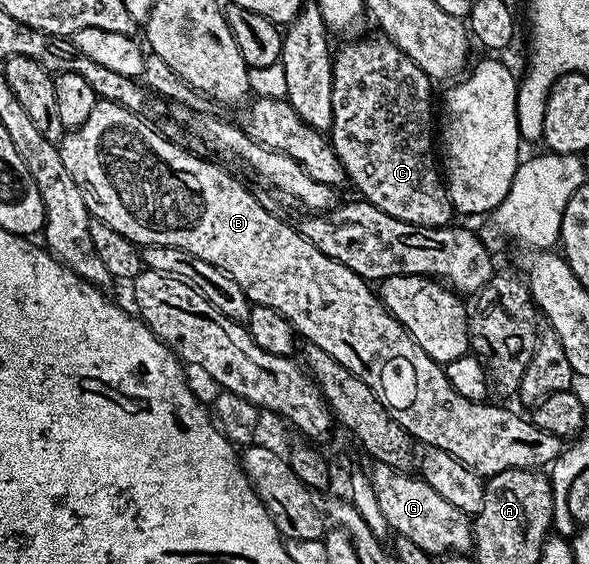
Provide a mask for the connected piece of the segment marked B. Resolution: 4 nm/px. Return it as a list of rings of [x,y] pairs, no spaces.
[[[99,100],[99,102],[96,104],[96,108],[92,108],[92,116],[88,116],[88,120],[84,123],[83,126],[78,127],[77,130],[69,131],[61,139],[60,142],[60,149],[62,152],[62,159],[64,160],[64,168],[68,168],[68,176],[72,176],[72,180],[76,180],[76,184],[79,186],[80,189],[82,189],[82,195],[84,196],[84,200],[86,201],[86,207],[90,210],[90,216],[91,218],[98,218],[100,219],[104,224],[108,224],[108,228],[112,228],[116,232],[120,232],[120,236],[124,236],[129,242],[134,243],[135,246],[141,248],[143,246],[151,246],[152,244],[164,244],[165,246],[171,246],[172,248],[180,248],[184,252],[192,252],[192,256],[200,256],[200,260],[208,260],[208,264],[216,264],[216,268],[220,268],[227,274],[228,276],[232,276],[232,280],[236,280],[236,284],[240,284],[240,288],[244,292],[244,296],[248,301],[250,301],[251,304],[256,306],[267,306],[268,308],[272,308],[276,312],[280,312],[280,316],[284,316],[286,319],[289,320],[290,325],[294,327],[295,331],[299,335],[302,334],[307,343],[310,343],[312,345],[315,345],[316,348],[323,349],[324,352],[328,354],[328,356],[332,356],[333,360],[338,361],[340,364],[344,366],[344,368],[348,369],[349,372],[352,372],[352,374],[356,377],[359,377],[360,380],[365,382],[365,384],[368,384],[368,388],[372,390],[372,392],[375,393],[375,396],[379,398],[379,400],[383,403],[383,405],[386,406],[386,411],[397,421],[400,425],[403,426],[403,428],[407,431],[407,433],[410,434],[410,436],[417,440],[419,443],[422,441],[422,444],[425,444],[426,446],[435,446],[436,448],[440,448],[444,452],[448,452],[452,456],[456,456],[456,460],[460,460],[465,464],[465,466],[470,467],[471,470],[475,470],[476,473],[483,475],[483,476],[489,476],[492,474],[499,474],[500,472],[504,472],[505,470],[537,470],[539,468],[546,468],[549,467],[553,462],[558,459],[559,454],[562,453],[564,449],[564,442],[563,439],[557,438],[555,434],[549,434],[548,432],[544,432],[533,420],[531,420],[529,417],[521,418],[518,414],[513,414],[510,410],[505,410],[502,406],[489,406],[489,401],[483,400],[481,402],[473,402],[472,400],[468,400],[464,396],[460,396],[460,392],[456,392],[456,388],[452,388],[452,384],[448,380],[448,376],[446,375],[446,371],[444,369],[443,363],[437,362],[436,360],[432,360],[432,356],[428,356],[428,352],[424,352],[424,348],[420,348],[420,344],[416,344],[416,340],[412,340],[412,336],[406,331],[402,325],[398,323],[397,320],[390,315],[389,312],[386,310],[386,305],[382,303],[382,299],[378,297],[377,293],[372,289],[371,283],[367,281],[367,279],[361,278],[359,274],[356,272],[352,272],[348,268],[344,268],[344,264],[340,264],[336,260],[332,260],[328,256],[324,256],[324,252],[320,252],[315,248],[315,246],[312,245],[312,243],[307,240],[304,235],[299,232],[297,229],[294,230],[290,226],[285,226],[284,223],[281,222],[280,219],[277,218],[277,213],[265,210],[263,206],[260,205],[260,203],[257,200],[257,197],[253,193],[249,194],[248,191],[246,191],[246,186],[242,182],[237,182],[236,179],[233,178],[232,175],[229,174],[226,170],[221,170],[220,167],[217,166],[214,162],[205,162],[202,158],[197,158],[196,155],[193,154],[190,150],[181,150],[180,147],[178,147],[179,143],[177,141],[171,140],[161,129],[153,130],[151,123],[147,121],[147,119],[144,119],[140,117],[138,114],[132,113],[128,108],[124,108],[120,104],[116,104],[115,102],[104,102]]]

